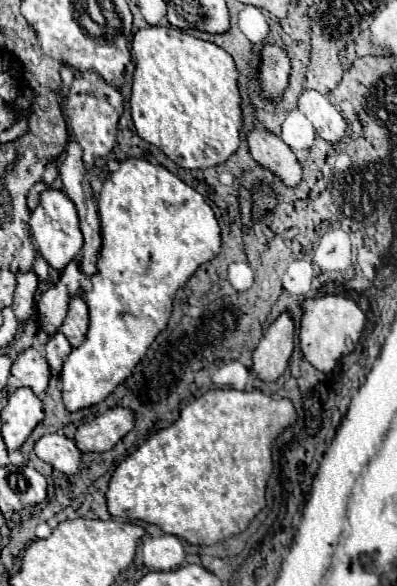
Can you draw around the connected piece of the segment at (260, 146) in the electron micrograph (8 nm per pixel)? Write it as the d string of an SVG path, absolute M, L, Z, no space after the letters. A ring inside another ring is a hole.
M256 125L248 131L246 141L252 157L266 169L274 171L286 185L294 187L300 181L302 167L282 137L274 135L266 127Z

